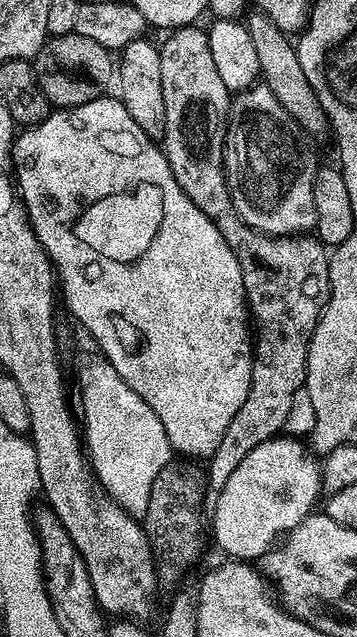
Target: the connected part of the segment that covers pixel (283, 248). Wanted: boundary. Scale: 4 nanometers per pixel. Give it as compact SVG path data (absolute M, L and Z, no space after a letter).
M185 26L169 31L165 36L168 37L165 38L164 44L161 43L159 45L160 57L162 58L162 102L166 102L166 126L164 127L164 138L162 141L164 155L167 156L170 162L170 170L174 174L178 186L182 186L182 190L188 195L190 202L194 202L194 206L198 206L198 210L202 210L202 214L206 214L214 221L222 234L222 238L226 238L230 250L234 250L234 254L242 266L244 295L248 298L250 316L254 321L252 381L250 382L250 390L246 394L246 402L242 402L242 410L238 410L238 414L234 414L234 422L230 422L230 426L226 426L226 434L222 434L222 442L218 442L218 450L214 450L214 454L206 464L207 487L211 489L213 493L219 494L226 486L226 478L230 478L230 474L234 474L234 470L238 470L238 465L242 463L242 458L246 458L246 454L250 454L250 450L254 450L254 446L271 440L284 432L286 414L290 414L290 402L294 402L294 394L298 394L298 390L305 387L308 379L308 347L312 341L316 323L320 320L320 313L323 312L325 303L330 295L328 291L328 261L330 259L330 252L325 245L320 243L315 235L293 234L290 236L269 236L267 232L257 232L255 228L252 228L236 213L236 207L232 205L232 194L228 190L228 178L224 171L224 140L228 137L228 118L232 111L233 97L230 95L227 86L223 84L222 78L218 74L218 69L214 66L214 57L210 55L208 33L203 27L200 28L200 26Z

